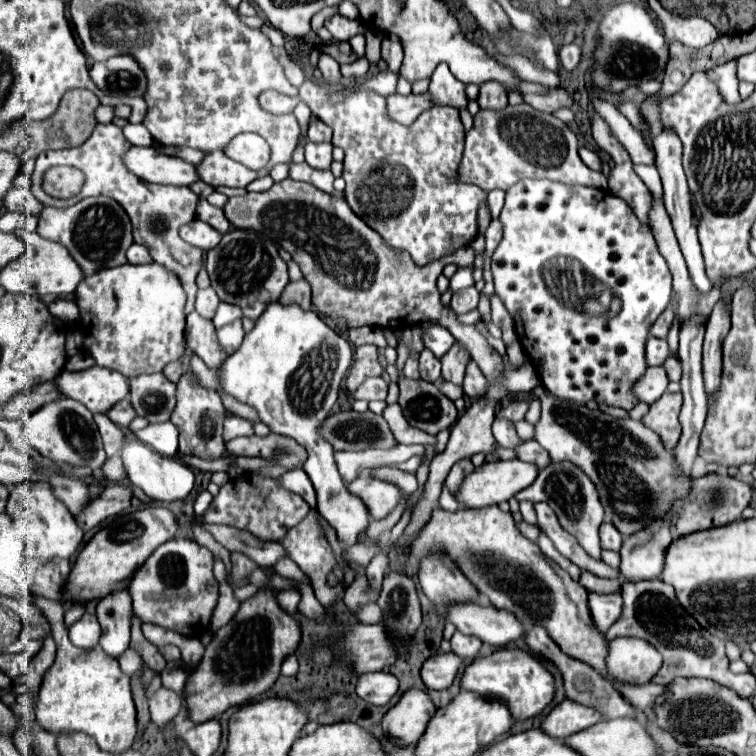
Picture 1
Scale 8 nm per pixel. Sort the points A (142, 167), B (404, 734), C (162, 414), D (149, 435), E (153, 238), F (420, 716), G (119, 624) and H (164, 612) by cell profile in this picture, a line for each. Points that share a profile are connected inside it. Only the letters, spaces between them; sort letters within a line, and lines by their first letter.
A
B F
C
D
E
G
H

